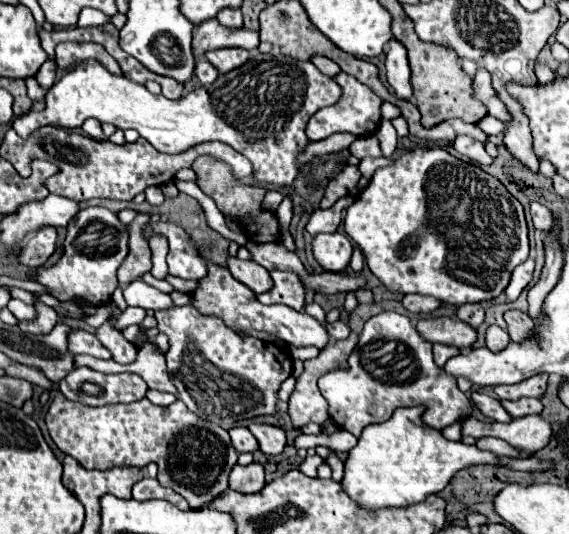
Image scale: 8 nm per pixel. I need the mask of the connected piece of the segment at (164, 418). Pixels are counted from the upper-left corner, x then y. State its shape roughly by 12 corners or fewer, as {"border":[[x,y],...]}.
{"border":[[182,401],[88,407],[46,427],[88,469],[158,465],[192,509],[228,489],[228,431]]}

